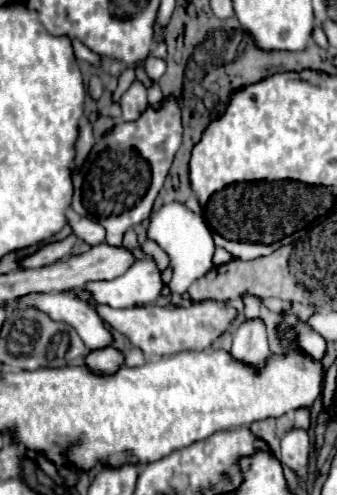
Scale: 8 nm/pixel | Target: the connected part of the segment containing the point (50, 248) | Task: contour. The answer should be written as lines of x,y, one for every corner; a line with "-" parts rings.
70,235
70,237
66,237
64,241
46,243
46,245
42,245
36,253
26,255
26,257
24,257
24,259
20,259
18,263
20,263
24,269
32,269
32,267
44,267
44,265
50,265
50,263
54,263
54,261
62,259
62,257
70,251
70,247
74,245
74,241
76,241
76,235

